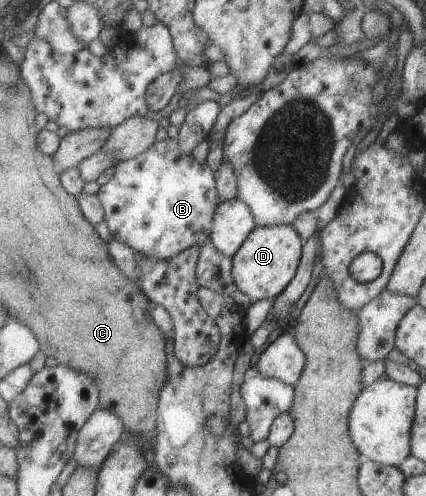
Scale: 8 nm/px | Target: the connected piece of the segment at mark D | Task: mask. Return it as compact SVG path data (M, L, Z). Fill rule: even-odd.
M290 225L257 226L232 257L233 277L237 288L245 292L253 302L262 300L262 298L274 299L280 295L293 280L296 272L298 258L300 258L300 239L301 236Z

